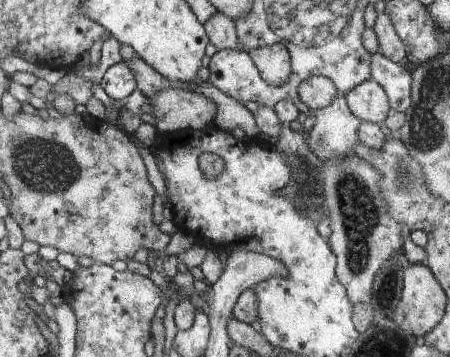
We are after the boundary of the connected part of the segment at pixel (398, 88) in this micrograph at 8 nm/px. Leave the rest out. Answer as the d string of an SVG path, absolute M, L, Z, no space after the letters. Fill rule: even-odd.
M377 52L372 58L372 79L389 95L391 112L403 114L412 101L412 74L401 63Z

